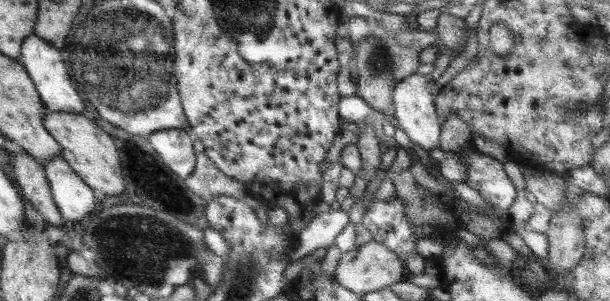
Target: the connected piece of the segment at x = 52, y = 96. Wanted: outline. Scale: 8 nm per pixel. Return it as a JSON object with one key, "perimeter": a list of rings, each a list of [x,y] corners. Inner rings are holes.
{"perimeter":[[[34,33],[29,35],[22,41],[20,58],[17,61],[23,65],[28,76],[32,79],[32,83],[34,83],[36,91],[38,91],[39,97],[43,101],[43,106],[48,113],[66,112],[70,114],[85,114],[84,102],[80,99],[76,86],[71,81],[71,76],[68,75],[60,52],[48,41],[40,39]]]}

